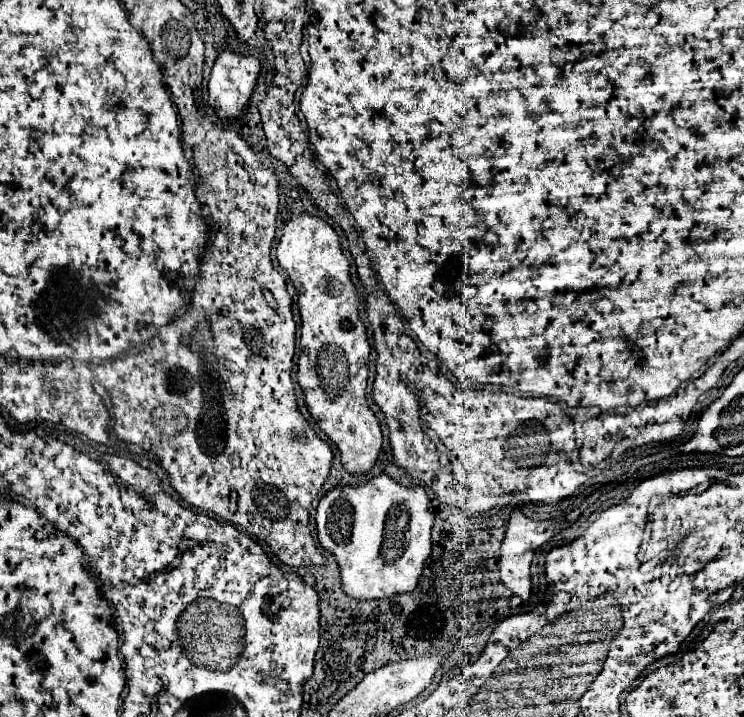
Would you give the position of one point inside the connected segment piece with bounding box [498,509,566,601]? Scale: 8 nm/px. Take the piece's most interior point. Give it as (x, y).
(523, 536)

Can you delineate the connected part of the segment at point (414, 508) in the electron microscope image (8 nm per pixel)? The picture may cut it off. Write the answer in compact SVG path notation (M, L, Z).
M380 473L376 475L374 479L370 479L368 483L364 485L356 485L356 487L338 487L338 489L332 489L328 491L318 507L316 507L316 531L318 531L318 543L322 545L322 549L330 551L336 561L338 561L338 567L340 567L340 581L342 581L342 591L350 597L350 599L356 599L356 601L372 601L372 599L384 599L384 597L392 597L396 593L412 593L412 589L416 589L418 585L418 579L422 575L422 567L424 567L424 561L428 559L430 555L430 549L432 549L432 539L430 539L430 531L432 531L432 523L434 523L434 515L432 515L432 509L430 509L430 499L426 495L426 491L422 487L402 487L400 483L396 483L394 479L390 479L386 473Z

